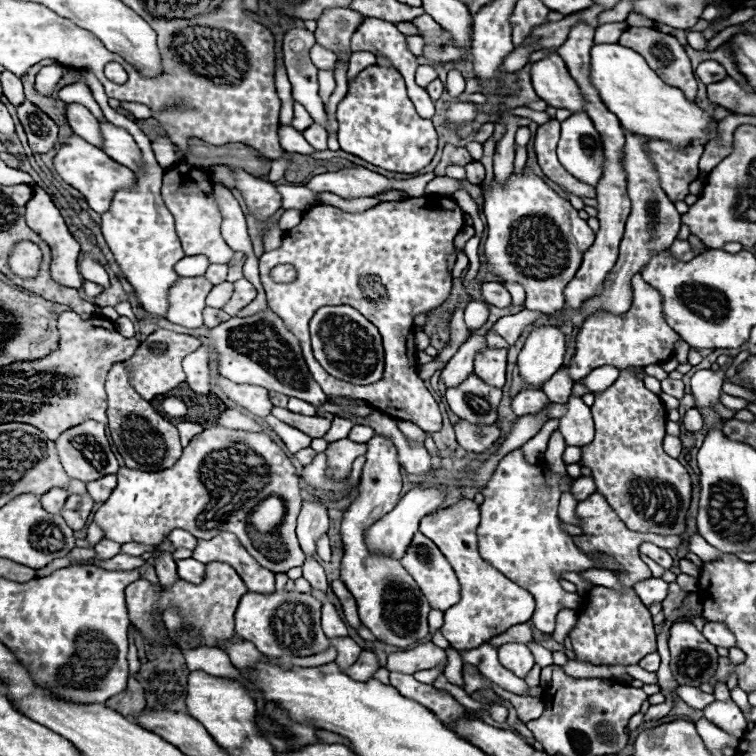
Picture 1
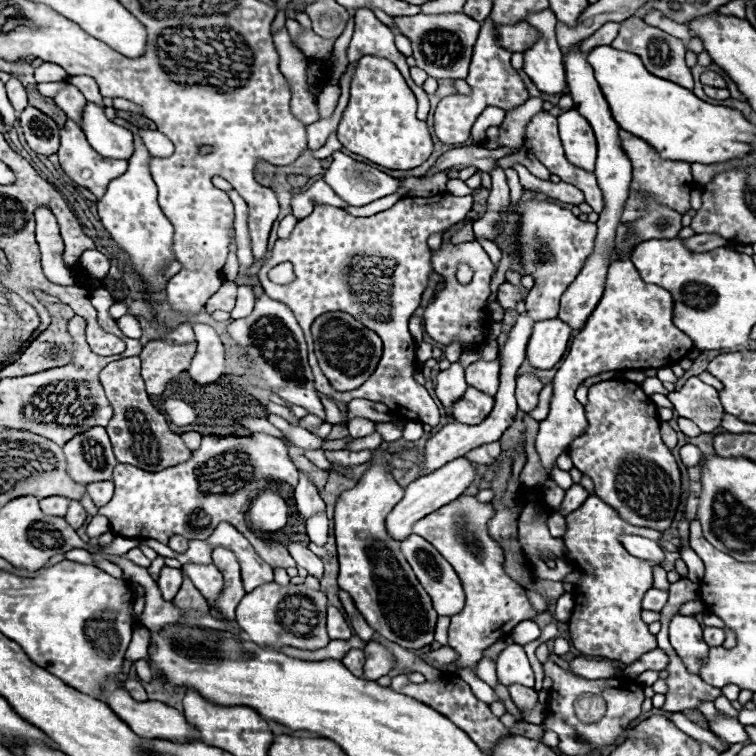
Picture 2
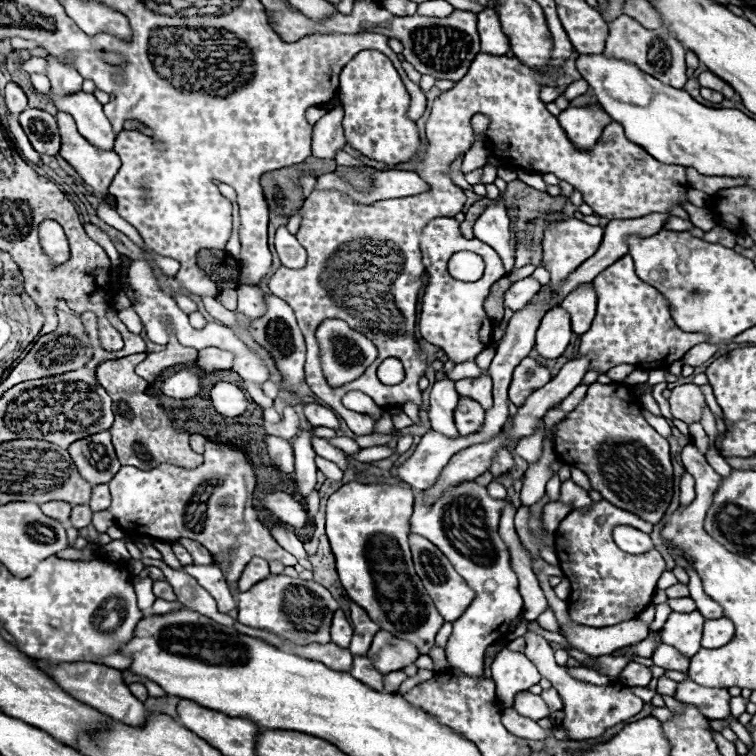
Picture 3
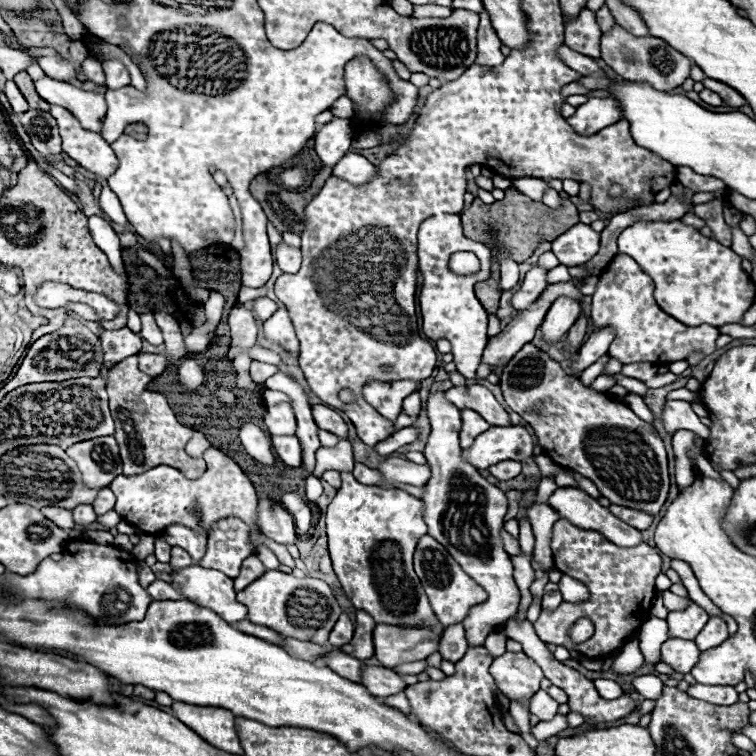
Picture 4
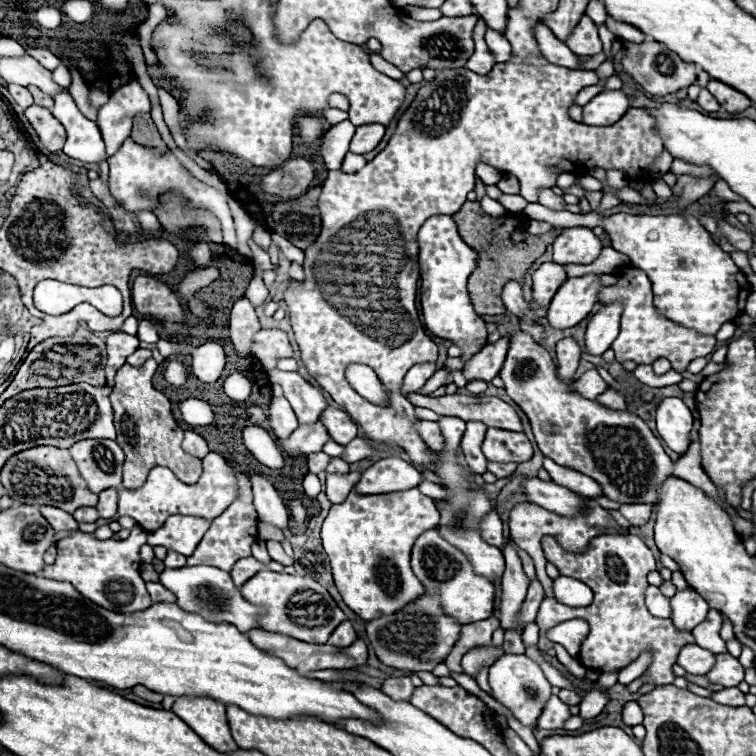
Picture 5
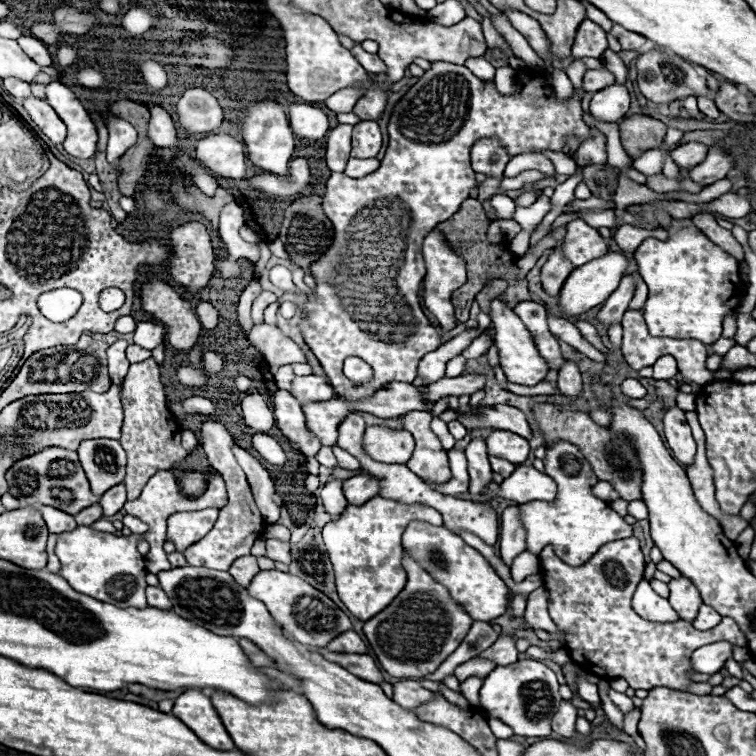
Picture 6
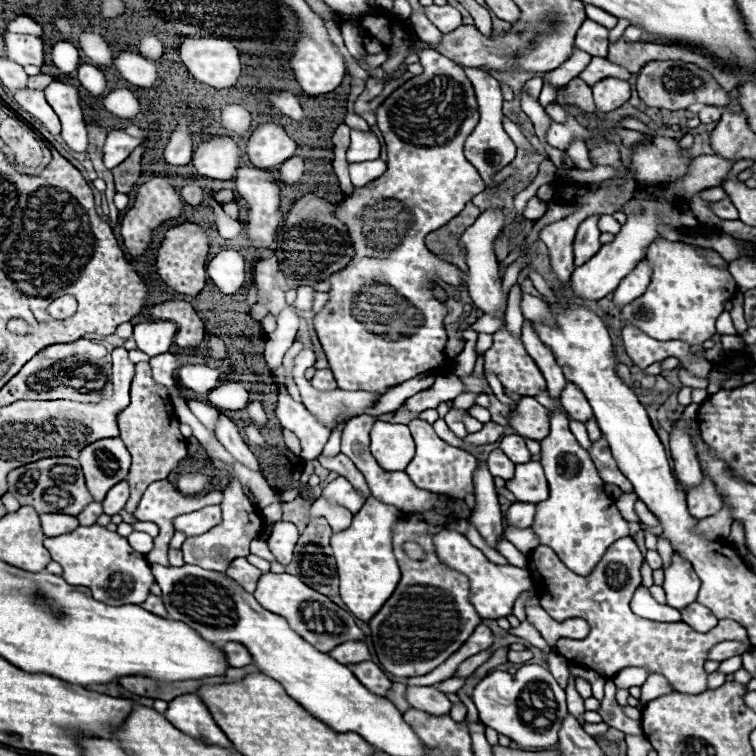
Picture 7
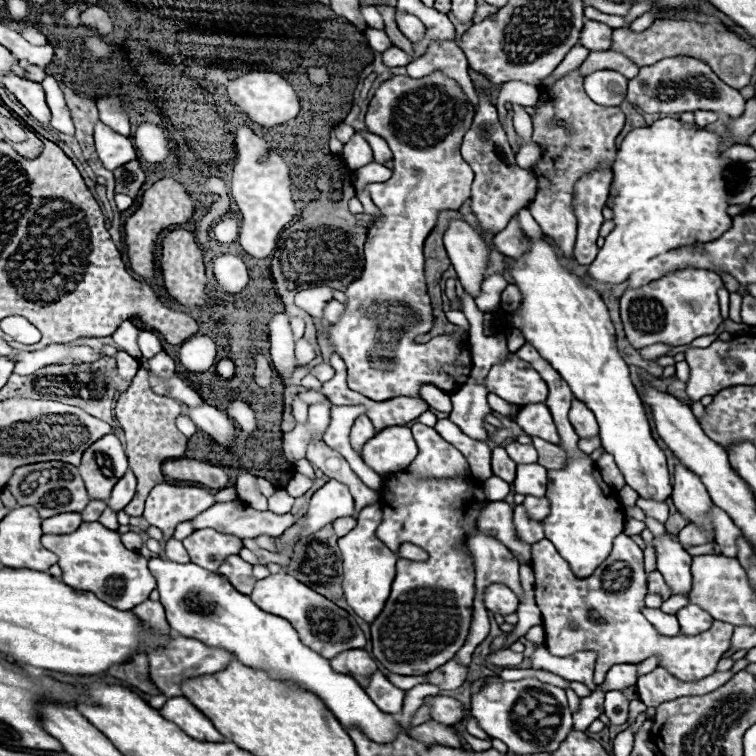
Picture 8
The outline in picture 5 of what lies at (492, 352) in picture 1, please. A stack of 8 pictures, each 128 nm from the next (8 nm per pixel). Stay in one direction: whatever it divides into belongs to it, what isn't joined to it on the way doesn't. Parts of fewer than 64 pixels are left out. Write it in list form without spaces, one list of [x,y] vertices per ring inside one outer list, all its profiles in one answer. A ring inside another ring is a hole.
[[[416,392],[408,394],[414,406],[434,410],[444,416],[458,416],[462,420],[480,420],[488,428],[502,428],[512,432],[522,432],[522,424],[514,408],[496,396],[464,396],[464,394],[444,394],[440,398],[420,396]]]

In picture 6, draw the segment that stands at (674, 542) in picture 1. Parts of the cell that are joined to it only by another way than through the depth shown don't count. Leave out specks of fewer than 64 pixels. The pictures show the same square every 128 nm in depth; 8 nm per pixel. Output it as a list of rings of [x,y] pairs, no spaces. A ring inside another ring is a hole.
[[[634,500],[628,504],[628,514],[634,516],[636,520],[644,520],[648,518],[648,510],[646,510],[646,504],[642,500]],[[634,536],[602,544],[582,566],[562,562],[552,546],[546,546],[540,552],[540,562],[544,570],[544,586],[550,590],[550,618],[566,632],[568,654],[580,668],[588,670],[588,674],[600,678],[624,678],[634,690],[652,690],[658,686],[686,690],[692,682],[688,672],[694,672],[690,654],[696,648],[720,641],[729,641],[739,647],[747,645],[732,618],[722,618],[714,630],[706,632],[694,630],[694,626],[684,620],[656,624],[640,618],[632,610],[632,594],[644,578],[646,558]]]

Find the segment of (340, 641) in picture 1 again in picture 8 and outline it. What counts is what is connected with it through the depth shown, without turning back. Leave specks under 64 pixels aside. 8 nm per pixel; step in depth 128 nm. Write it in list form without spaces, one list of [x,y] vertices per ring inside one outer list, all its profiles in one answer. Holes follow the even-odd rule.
[[[440,694],[426,696],[424,704],[428,704],[428,708],[430,708],[430,718],[440,724],[454,726],[456,722],[464,720],[464,716],[466,716],[466,712],[460,708],[460,702],[450,696],[440,696]]]

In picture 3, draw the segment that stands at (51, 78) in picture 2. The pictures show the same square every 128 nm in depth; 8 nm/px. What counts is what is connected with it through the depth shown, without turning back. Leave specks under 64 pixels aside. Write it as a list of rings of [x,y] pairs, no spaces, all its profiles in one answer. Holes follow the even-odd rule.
[[[30,58],[22,64],[22,68],[30,74],[46,74],[46,58]]]

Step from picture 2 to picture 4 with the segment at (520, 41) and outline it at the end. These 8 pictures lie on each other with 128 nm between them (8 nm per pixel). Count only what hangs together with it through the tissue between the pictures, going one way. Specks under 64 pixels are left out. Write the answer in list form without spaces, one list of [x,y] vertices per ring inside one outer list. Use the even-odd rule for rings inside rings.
[[[486,12],[480,14],[480,28],[478,28],[478,58],[476,64],[482,66],[498,66],[504,62],[504,54],[500,52],[502,42],[498,40],[490,16]]]

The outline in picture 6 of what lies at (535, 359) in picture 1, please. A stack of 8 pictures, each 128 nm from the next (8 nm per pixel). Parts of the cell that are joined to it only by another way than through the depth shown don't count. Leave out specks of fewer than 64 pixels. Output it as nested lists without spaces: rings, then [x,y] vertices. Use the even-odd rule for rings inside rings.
[[[608,252],[602,258],[596,258],[584,266],[574,268],[574,272],[568,276],[568,280],[564,282],[562,290],[560,290],[560,298],[558,298],[558,306],[564,318],[574,318],[580,316],[584,312],[588,312],[590,308],[606,302],[606,298],[618,288],[622,276],[626,274],[626,266],[628,266],[628,258],[624,254],[618,252]]]

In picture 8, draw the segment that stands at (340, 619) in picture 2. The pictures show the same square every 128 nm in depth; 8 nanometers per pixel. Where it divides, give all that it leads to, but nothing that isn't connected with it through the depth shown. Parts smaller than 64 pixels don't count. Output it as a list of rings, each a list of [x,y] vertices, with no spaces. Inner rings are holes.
[[[354,648],[354,650],[346,650],[342,654],[336,654],[332,660],[330,660],[332,668],[336,672],[342,672],[342,674],[350,674],[352,678],[356,678],[362,686],[368,682],[370,674],[376,672],[376,662],[372,660],[372,656],[362,650],[362,648]]]

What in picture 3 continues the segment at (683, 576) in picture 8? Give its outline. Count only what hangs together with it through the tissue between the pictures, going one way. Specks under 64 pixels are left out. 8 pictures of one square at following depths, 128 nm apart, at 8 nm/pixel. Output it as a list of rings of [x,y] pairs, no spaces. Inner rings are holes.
[[[698,610],[688,614],[672,612],[660,632],[660,638],[664,644],[678,648],[686,658],[692,658],[702,648],[702,624],[704,616]]]

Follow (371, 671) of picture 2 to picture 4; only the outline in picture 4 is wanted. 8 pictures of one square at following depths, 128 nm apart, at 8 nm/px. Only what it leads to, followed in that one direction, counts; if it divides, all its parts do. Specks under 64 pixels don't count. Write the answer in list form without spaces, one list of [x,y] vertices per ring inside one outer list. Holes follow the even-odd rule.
[[[378,624],[374,628],[374,656],[386,668],[396,668],[404,662],[426,660],[438,650],[440,636],[430,638],[422,628],[400,630],[398,626]]]

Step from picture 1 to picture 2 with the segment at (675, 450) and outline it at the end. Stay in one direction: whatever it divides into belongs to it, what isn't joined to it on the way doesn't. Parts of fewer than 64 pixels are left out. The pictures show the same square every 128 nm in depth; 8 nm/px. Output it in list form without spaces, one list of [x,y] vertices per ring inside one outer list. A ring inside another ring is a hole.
[[[662,422],[660,424],[660,432],[662,432],[662,440],[664,440],[664,444],[672,450],[676,444],[678,444],[678,438],[676,438],[676,432],[666,424],[666,422]]]

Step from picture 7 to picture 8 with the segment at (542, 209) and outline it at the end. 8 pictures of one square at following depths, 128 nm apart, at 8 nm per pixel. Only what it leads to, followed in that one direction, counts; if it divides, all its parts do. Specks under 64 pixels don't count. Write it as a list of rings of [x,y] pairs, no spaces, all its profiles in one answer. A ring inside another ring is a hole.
[[[528,208],[518,212],[518,220],[530,240],[530,250],[512,262],[510,274],[524,300],[522,306],[508,316],[508,322],[522,330],[524,338],[568,382],[572,394],[596,414],[602,448],[616,458],[616,466],[624,474],[626,484],[642,498],[666,502],[672,494],[666,454],[652,438],[646,410],[630,380],[628,366],[618,354],[614,326],[602,298],[592,286],[560,264]]]

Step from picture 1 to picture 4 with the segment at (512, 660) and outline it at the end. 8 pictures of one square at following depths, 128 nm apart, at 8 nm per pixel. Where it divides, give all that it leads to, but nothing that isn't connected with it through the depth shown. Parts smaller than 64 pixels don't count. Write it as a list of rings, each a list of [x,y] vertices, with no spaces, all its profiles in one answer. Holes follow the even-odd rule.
[[[504,652],[502,656],[494,658],[490,674],[506,698],[524,702],[528,702],[530,696],[540,690],[540,680],[544,678],[540,666],[524,652]]]

